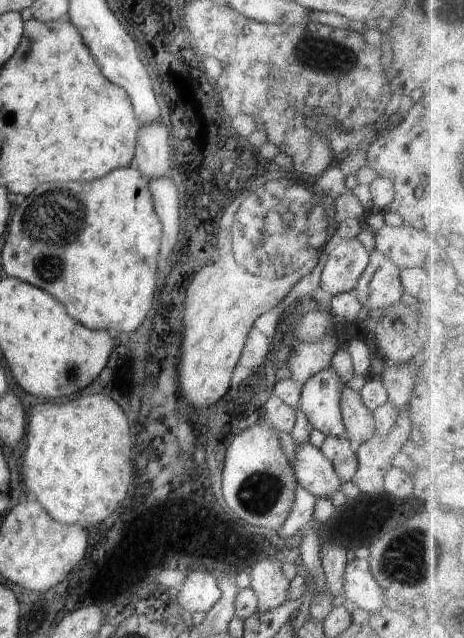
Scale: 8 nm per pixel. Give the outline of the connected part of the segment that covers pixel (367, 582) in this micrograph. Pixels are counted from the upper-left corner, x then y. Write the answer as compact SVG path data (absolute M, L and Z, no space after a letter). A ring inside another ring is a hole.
M356 558L347 563L343 575L345 599L370 613L379 612L384 603L383 590L370 572L368 560Z

